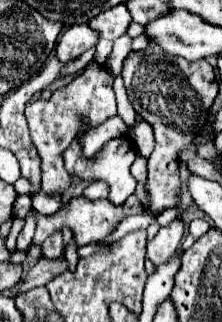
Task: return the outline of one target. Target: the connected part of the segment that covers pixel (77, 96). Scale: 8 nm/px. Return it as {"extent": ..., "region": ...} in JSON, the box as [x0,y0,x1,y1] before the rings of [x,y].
{"extent":[26,61,116,195],"region":[[[94,61],[72,83],[56,89],[48,101],[36,99],[30,105],[26,105],[26,119],[30,125],[30,135],[42,157],[42,191],[44,193],[64,195],[64,191],[72,185],[72,177],[64,169],[62,151],[68,149],[68,145],[74,141],[76,133],[82,129],[82,121],[80,121],[82,115],[88,117],[92,125],[98,125],[100,121],[106,121],[108,117],[116,115],[112,77],[102,65],[98,65]]]}

